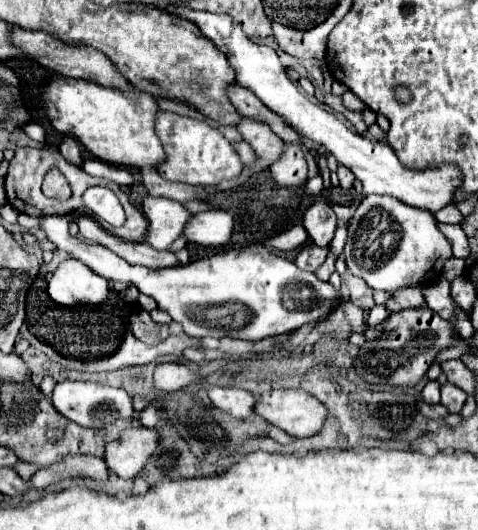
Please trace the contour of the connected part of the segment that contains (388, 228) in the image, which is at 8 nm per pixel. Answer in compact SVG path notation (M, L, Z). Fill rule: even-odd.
M366 196L348 222L346 266L370 288L392 292L404 286L422 286L442 278L442 266L452 258L452 246L440 232L434 214L408 206L392 196Z

